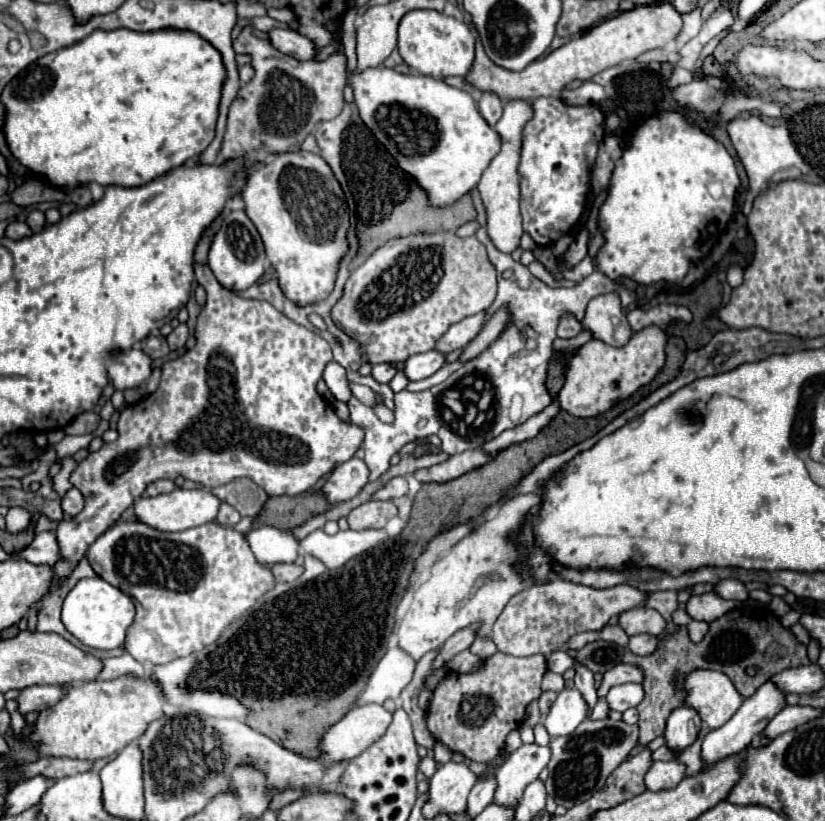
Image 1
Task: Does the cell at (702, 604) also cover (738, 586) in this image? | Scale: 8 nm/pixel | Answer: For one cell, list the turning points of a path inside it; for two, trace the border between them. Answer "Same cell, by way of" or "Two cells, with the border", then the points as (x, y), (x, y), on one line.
Two cells, with the border (714, 590), (716, 593), (718, 593), (718, 595), (720, 595), (720, 597), (723, 597), (724, 599), (739, 601), (742, 603)

